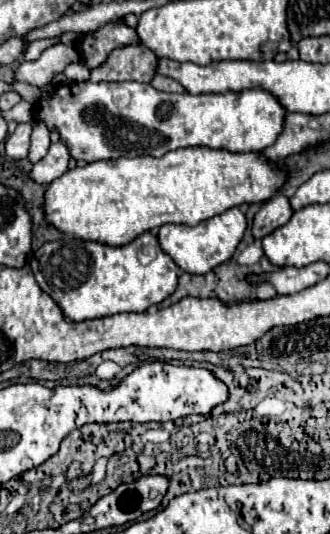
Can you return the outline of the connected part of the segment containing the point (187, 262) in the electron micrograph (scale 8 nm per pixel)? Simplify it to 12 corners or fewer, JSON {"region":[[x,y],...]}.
{"region":[[238,208],[196,226],[164,224],[160,248],[188,274],[228,262],[242,240]]}

